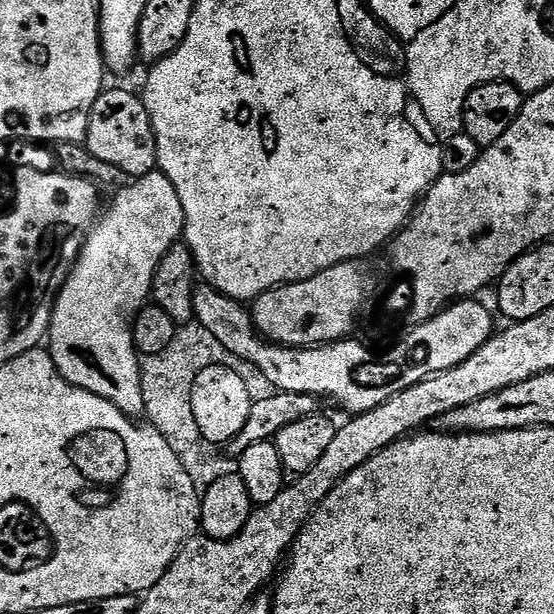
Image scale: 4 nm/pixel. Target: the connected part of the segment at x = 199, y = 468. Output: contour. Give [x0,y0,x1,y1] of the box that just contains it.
[141,321,235,491]

